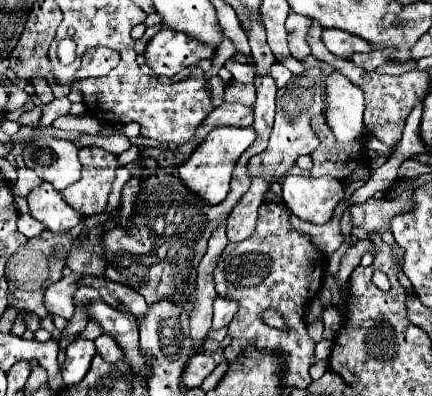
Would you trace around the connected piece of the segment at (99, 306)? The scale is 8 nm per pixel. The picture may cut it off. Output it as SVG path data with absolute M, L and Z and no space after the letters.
M102 300L86 306L86 310L88 310L92 320L100 322L100 326L104 328L106 334L116 338L116 342L120 344L120 348L126 354L128 364L132 364L132 370L136 370L138 374L146 376L148 374L148 366L146 366L146 358L142 358L142 354L140 354L136 318L132 314L126 314L126 312L110 308Z

